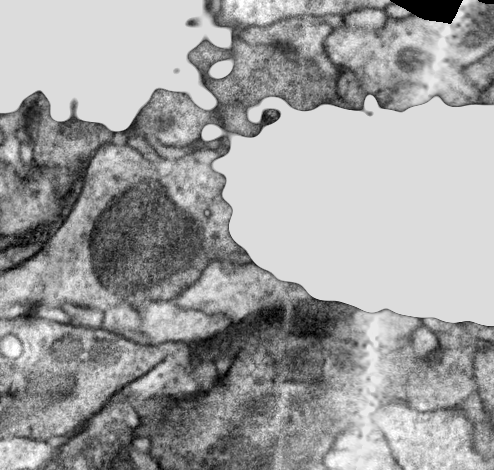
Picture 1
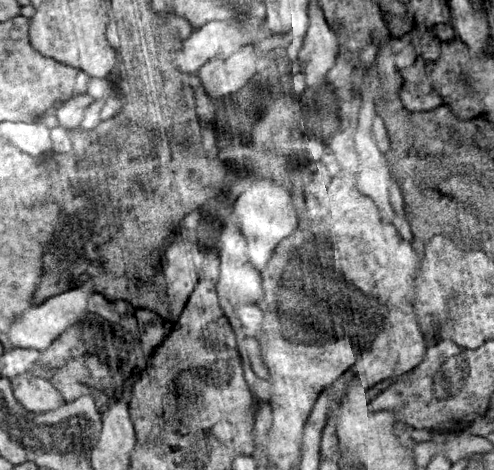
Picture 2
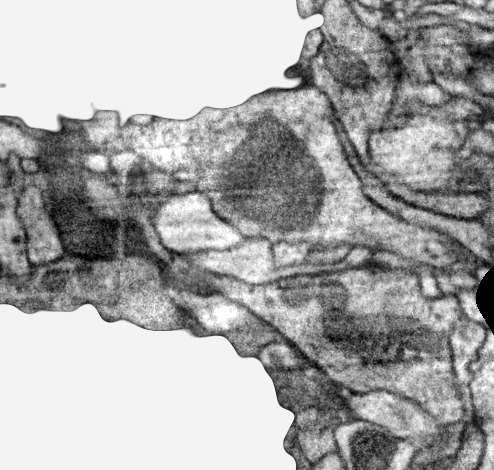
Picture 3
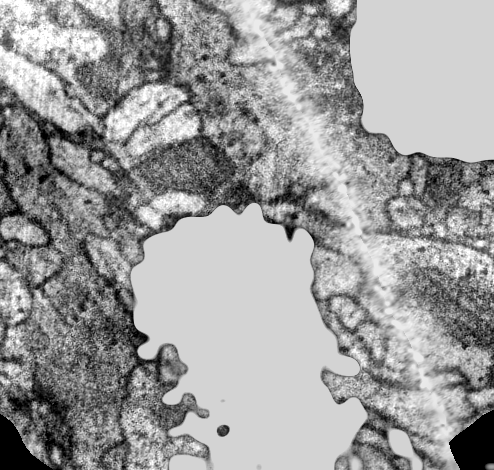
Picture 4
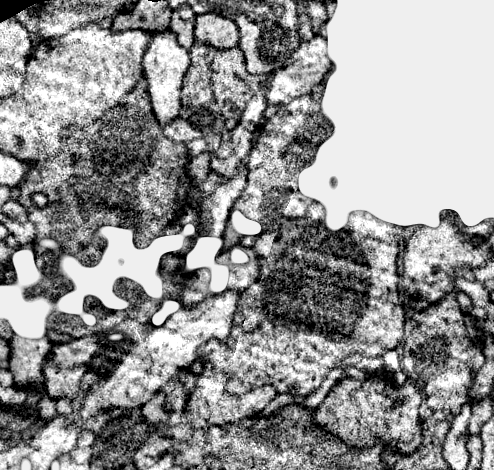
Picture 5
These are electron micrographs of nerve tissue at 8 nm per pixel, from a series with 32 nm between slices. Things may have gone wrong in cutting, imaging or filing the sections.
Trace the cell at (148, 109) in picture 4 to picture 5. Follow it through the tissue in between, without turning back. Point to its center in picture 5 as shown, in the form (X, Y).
(29, 346)

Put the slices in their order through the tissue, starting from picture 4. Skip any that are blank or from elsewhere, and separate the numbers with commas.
4, 3, 2, 1, 5

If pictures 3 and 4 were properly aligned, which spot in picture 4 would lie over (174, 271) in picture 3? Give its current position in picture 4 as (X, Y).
(286, 208)

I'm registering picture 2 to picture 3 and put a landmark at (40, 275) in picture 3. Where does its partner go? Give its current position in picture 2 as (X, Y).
(188, 80)

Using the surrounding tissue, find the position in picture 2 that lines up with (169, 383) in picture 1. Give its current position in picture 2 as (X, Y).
(177, 275)

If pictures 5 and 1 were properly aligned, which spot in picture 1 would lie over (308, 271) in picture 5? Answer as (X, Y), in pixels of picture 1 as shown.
(146, 256)

